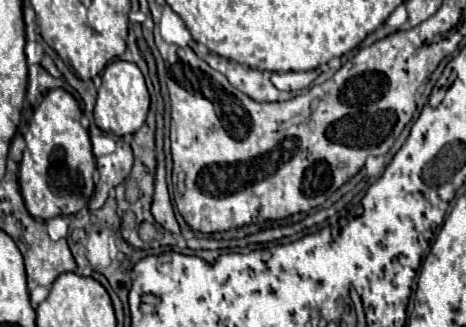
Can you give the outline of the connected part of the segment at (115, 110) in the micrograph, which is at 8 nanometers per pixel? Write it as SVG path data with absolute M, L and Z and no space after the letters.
M112 61L102 73L102 85L98 89L98 101L96 101L96 109L94 109L96 125L102 131L114 133L118 137L136 133L146 121L148 107L150 107L150 95L148 95L142 71L134 63Z

